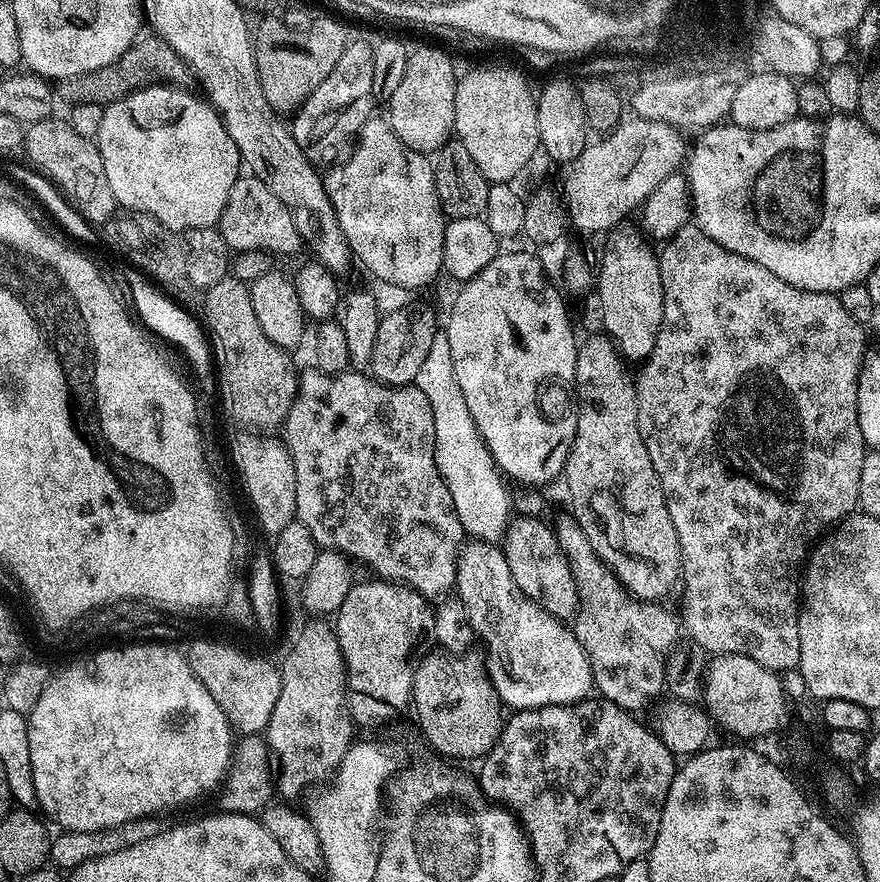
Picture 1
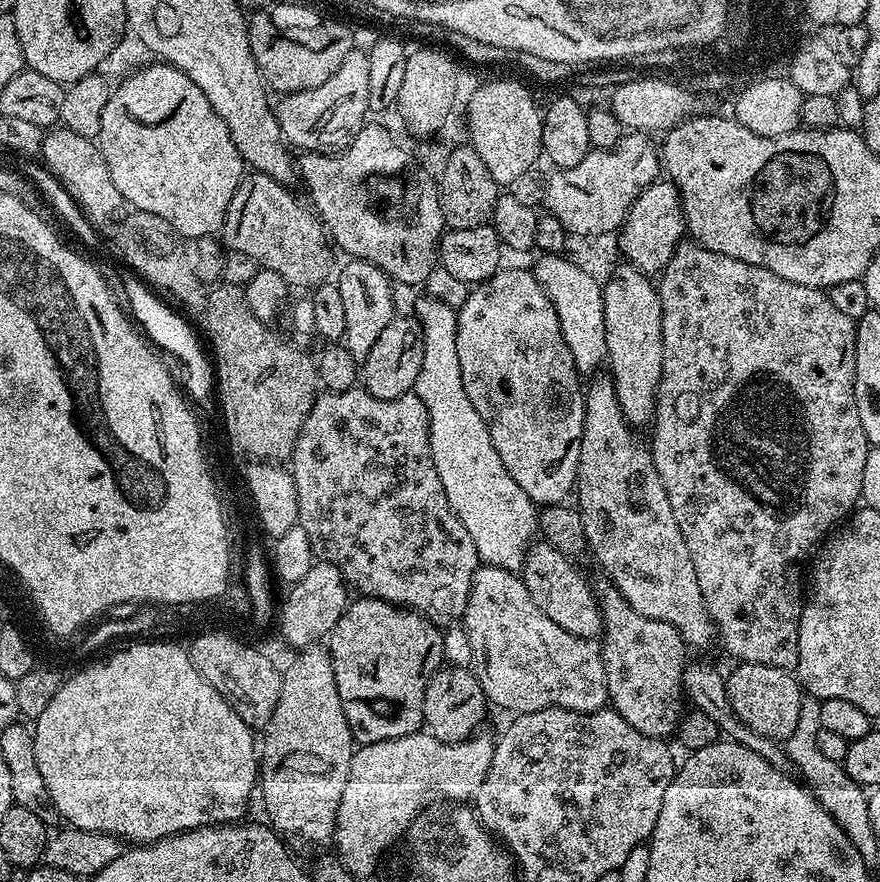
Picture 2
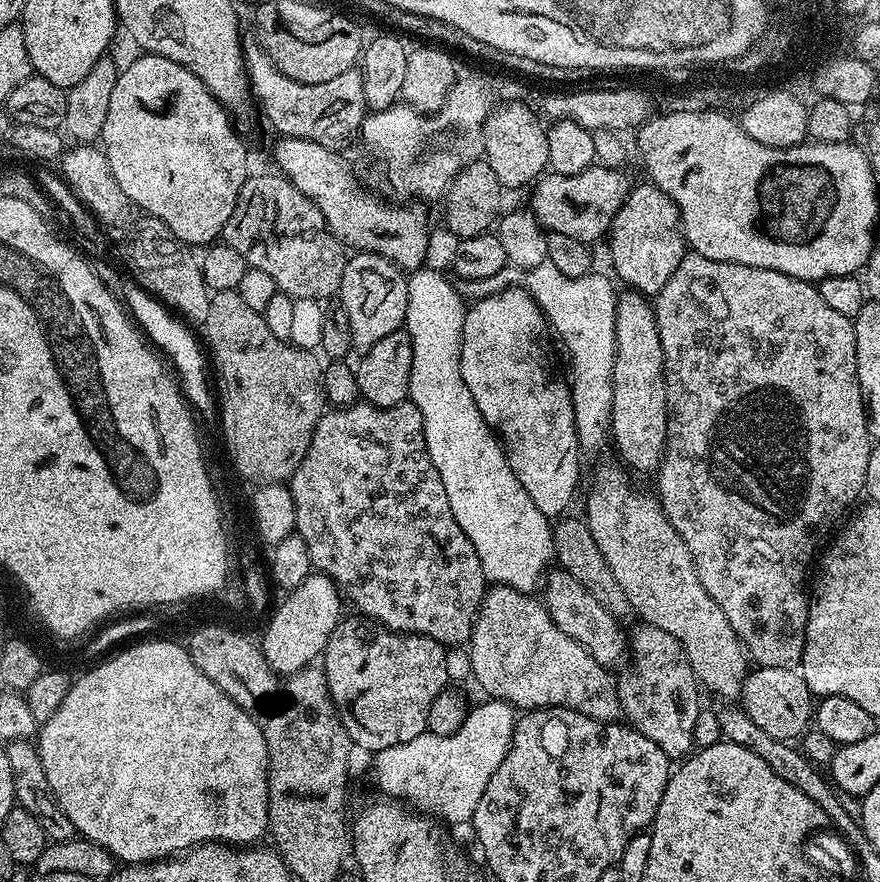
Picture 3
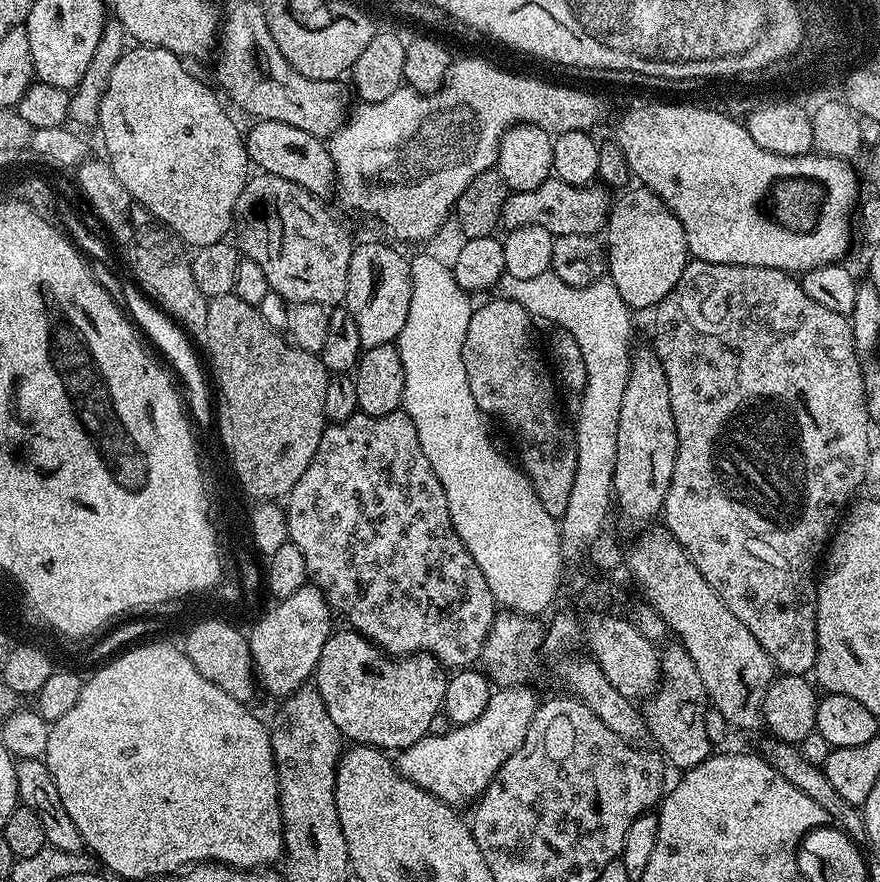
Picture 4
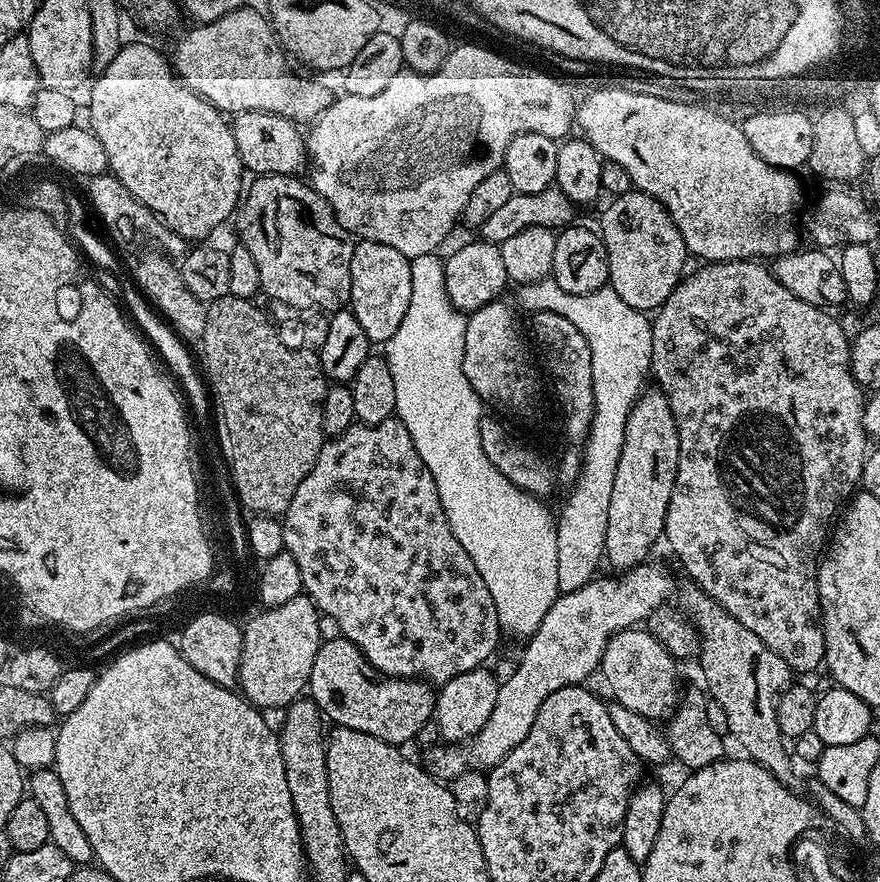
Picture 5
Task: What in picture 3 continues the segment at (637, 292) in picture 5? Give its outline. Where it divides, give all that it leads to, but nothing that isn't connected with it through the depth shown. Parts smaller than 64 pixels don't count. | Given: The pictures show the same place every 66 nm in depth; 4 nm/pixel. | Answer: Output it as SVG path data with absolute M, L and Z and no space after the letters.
M643 182L631 189L609 228L606 243L612 251L612 264L620 275L619 283L644 296L654 298L670 282L678 262L686 254L686 241L680 227L680 211L657 184Z

